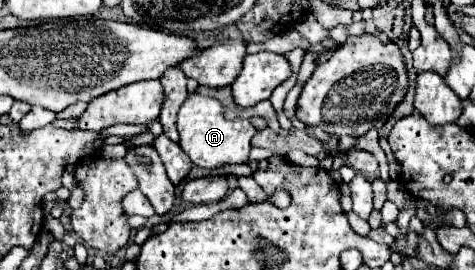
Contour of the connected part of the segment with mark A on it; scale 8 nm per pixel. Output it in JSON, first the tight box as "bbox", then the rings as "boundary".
{"bbox":[177,94,257,168],"boundary":[[[191,94],[177,114],[177,130],[179,130],[179,146],[191,158],[195,166],[201,168],[217,168],[221,164],[245,164],[249,158],[251,138],[257,132],[255,126],[247,118],[233,118],[227,120],[223,114],[225,106],[201,94]]]}

